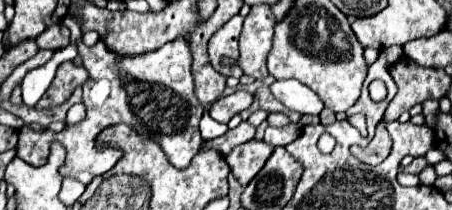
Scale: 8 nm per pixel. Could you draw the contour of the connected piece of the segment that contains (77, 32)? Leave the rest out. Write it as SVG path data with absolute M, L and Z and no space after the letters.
M73 16L63 18L63 24L71 30L71 42L77 42L79 56L83 58L83 66L89 72L87 82L83 84L83 104L87 114L81 122L67 126L65 130L53 134L51 130L37 132L29 126L19 130L17 156L27 160L33 166L41 166L47 162L49 146L53 140L59 140L67 150L67 160L61 166L61 176L75 178L83 184L89 184L91 178L105 174L111 170L111 146L99 146L97 136L117 124L131 124L143 138L155 140L167 154L169 162L175 168L187 168L191 158L201 150L201 146L215 148L219 154L227 156L235 146L253 140L255 126L249 122L241 122L235 130L227 130L225 136L203 142L199 136L199 120L201 120L201 104L195 98L195 86L191 76L191 50L187 46L187 38L177 38L167 42L165 46L139 54L139 56L121 57L111 54L107 46L99 40L93 48L87 48L81 42L81 28Z

